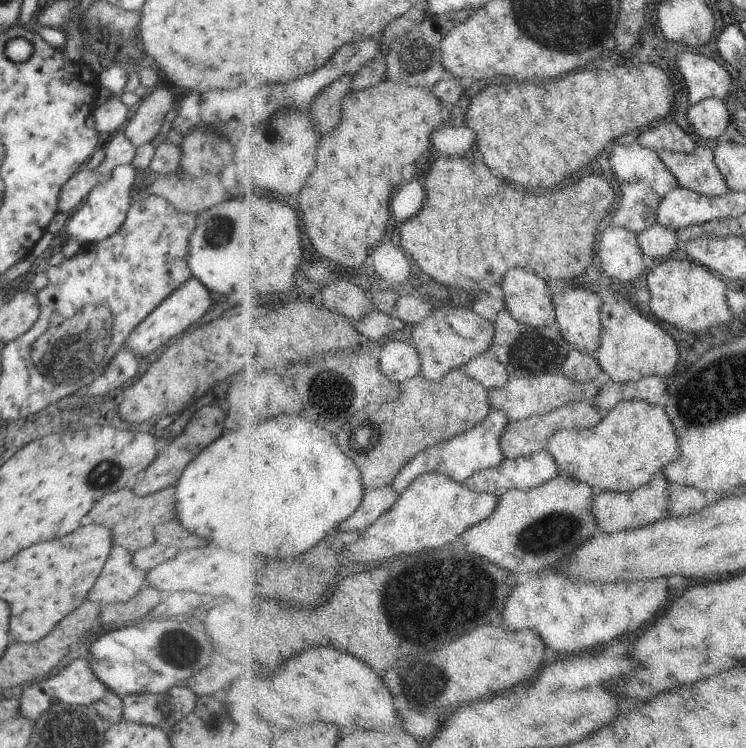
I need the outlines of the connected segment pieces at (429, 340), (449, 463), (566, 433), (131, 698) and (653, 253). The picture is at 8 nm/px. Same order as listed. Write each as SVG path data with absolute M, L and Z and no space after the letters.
M452 308L437 310L426 322L412 328L412 341L423 358L422 375L429 381L441 381L452 371L465 366L491 349L495 342L496 324L475 309Z
M493 409L491 415L472 430L463 432L458 436L443 443L436 443L434 446L421 452L395 480L396 490L403 495L411 484L415 483L424 473L443 472L461 483L467 482L476 472L499 467L507 456L503 451L502 438L507 430L507 426L512 422L511 416L506 411Z
M645 400L622 401L614 407L604 420L591 429L564 429L557 432L551 439L548 448L559 461L560 475L568 475L591 484L601 492L616 491L617 493L633 493L640 490L652 479L664 471L665 468L680 460L683 450L680 448L676 428L672 418L664 407L664 403L658 405Z
M176 686L158 694L126 695L122 700L123 718L141 725L160 727L168 732L194 710L197 699L186 686Z
M660 222L639 235L639 241L645 255L658 262L673 258L676 250L682 247L679 231Z

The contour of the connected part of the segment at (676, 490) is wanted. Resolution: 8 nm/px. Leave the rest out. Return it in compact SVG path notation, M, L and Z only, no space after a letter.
M670 484L670 508L668 514L670 517L688 516L694 512L700 512L706 508L708 502L705 493L696 487L689 487L684 484Z

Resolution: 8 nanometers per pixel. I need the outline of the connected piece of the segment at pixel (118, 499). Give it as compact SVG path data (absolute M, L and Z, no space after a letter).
M175 485L160 489L150 496L136 496L132 490L124 488L100 498L98 506L88 512L88 518L108 524L114 532L114 544L124 546L128 552L136 552L144 546L154 544L154 528L176 516Z

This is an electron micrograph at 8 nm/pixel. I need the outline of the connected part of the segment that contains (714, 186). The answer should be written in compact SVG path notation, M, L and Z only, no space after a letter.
M713 146L696 147L688 154L670 149L662 149L659 153L668 168L679 177L682 187L706 196L722 196L730 190L726 177L715 163Z

